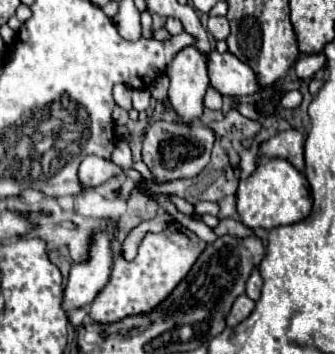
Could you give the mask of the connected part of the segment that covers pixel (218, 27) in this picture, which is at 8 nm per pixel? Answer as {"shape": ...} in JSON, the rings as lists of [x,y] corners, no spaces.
{"shape":[[[215,16],[209,18],[209,28],[207,28],[215,40],[225,40],[229,36],[229,22],[225,16]]]}

